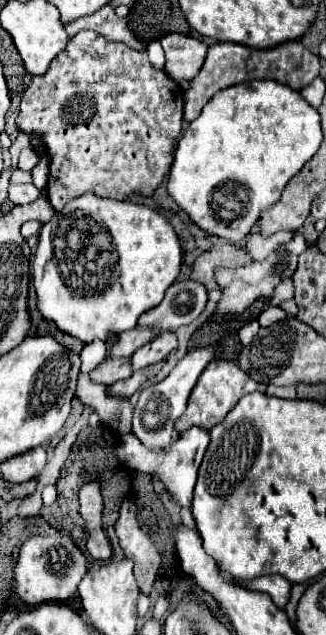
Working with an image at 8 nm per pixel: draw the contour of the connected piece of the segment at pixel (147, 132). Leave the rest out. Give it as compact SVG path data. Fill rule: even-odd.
M80 31L76 37L72 37L62 53L50 63L48 71L44 75L38 75L30 81L28 89L22 95L20 103L20 115L16 117L16 125L24 133L38 133L42 135L46 143L46 153L50 157L50 179L48 179L48 201L56 211L60 211L68 201L84 195L84 193L94 193L98 197L112 197L112 199L126 199L130 193L140 193L140 195L152 195L154 189L160 185L164 175L168 173L172 165L172 155L174 155L174 143L180 137L182 131L182 107L184 107L184 93L180 85L166 75L166 71L158 71L152 67L148 61L146 51L132 51L130 47L124 47L124 43L112 43L94 31Z

